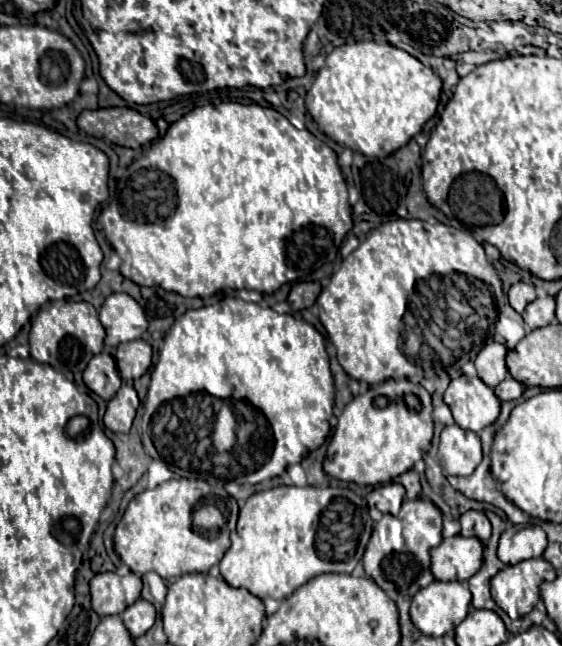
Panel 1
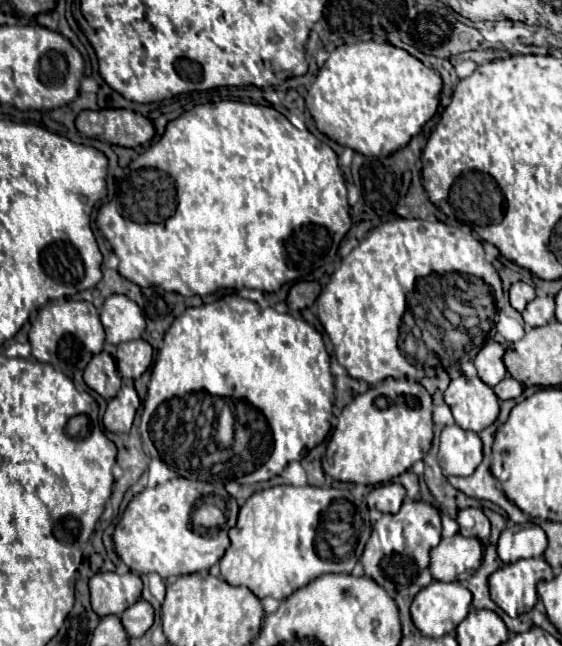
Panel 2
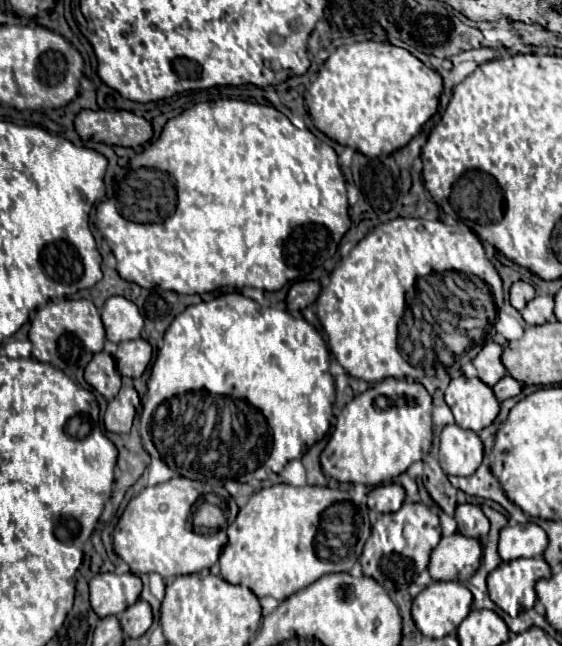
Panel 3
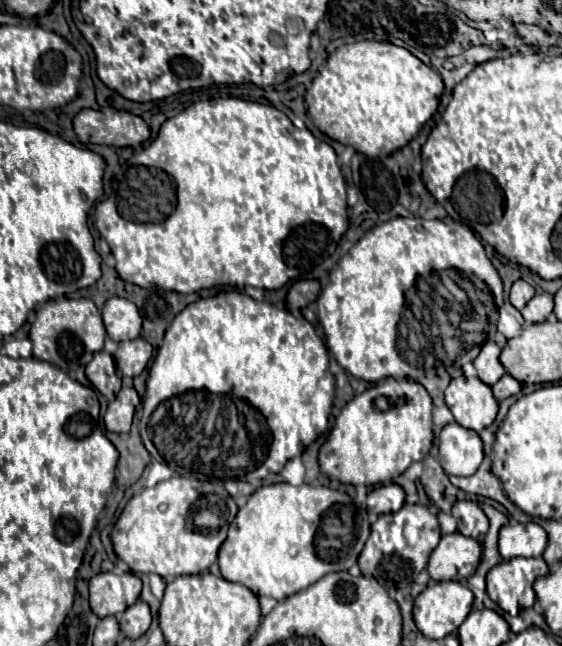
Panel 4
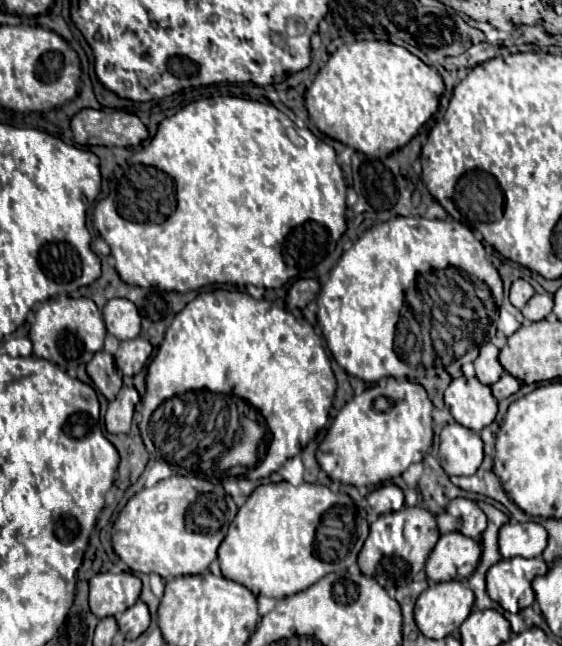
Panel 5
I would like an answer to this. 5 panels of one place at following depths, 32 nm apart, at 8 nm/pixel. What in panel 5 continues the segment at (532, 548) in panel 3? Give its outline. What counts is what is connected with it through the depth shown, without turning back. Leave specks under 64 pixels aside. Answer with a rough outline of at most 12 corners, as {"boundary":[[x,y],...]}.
{"boundary":[[536,522],[500,528],[504,558],[536,558],[546,530]]}

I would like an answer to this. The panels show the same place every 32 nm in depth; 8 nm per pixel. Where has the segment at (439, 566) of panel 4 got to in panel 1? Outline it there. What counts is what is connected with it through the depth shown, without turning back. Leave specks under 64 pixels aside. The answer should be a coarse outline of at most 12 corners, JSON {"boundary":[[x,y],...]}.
{"boundary":[[452,536],[432,548],[436,580],[468,580],[482,566],[476,538]]}

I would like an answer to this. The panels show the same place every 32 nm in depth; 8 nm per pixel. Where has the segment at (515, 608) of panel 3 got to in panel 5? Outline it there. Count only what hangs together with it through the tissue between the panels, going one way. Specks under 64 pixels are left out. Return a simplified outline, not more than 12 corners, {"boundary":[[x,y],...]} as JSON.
{"boundary":[[538,558],[500,560],[486,572],[488,594],[516,614],[534,602]]}

